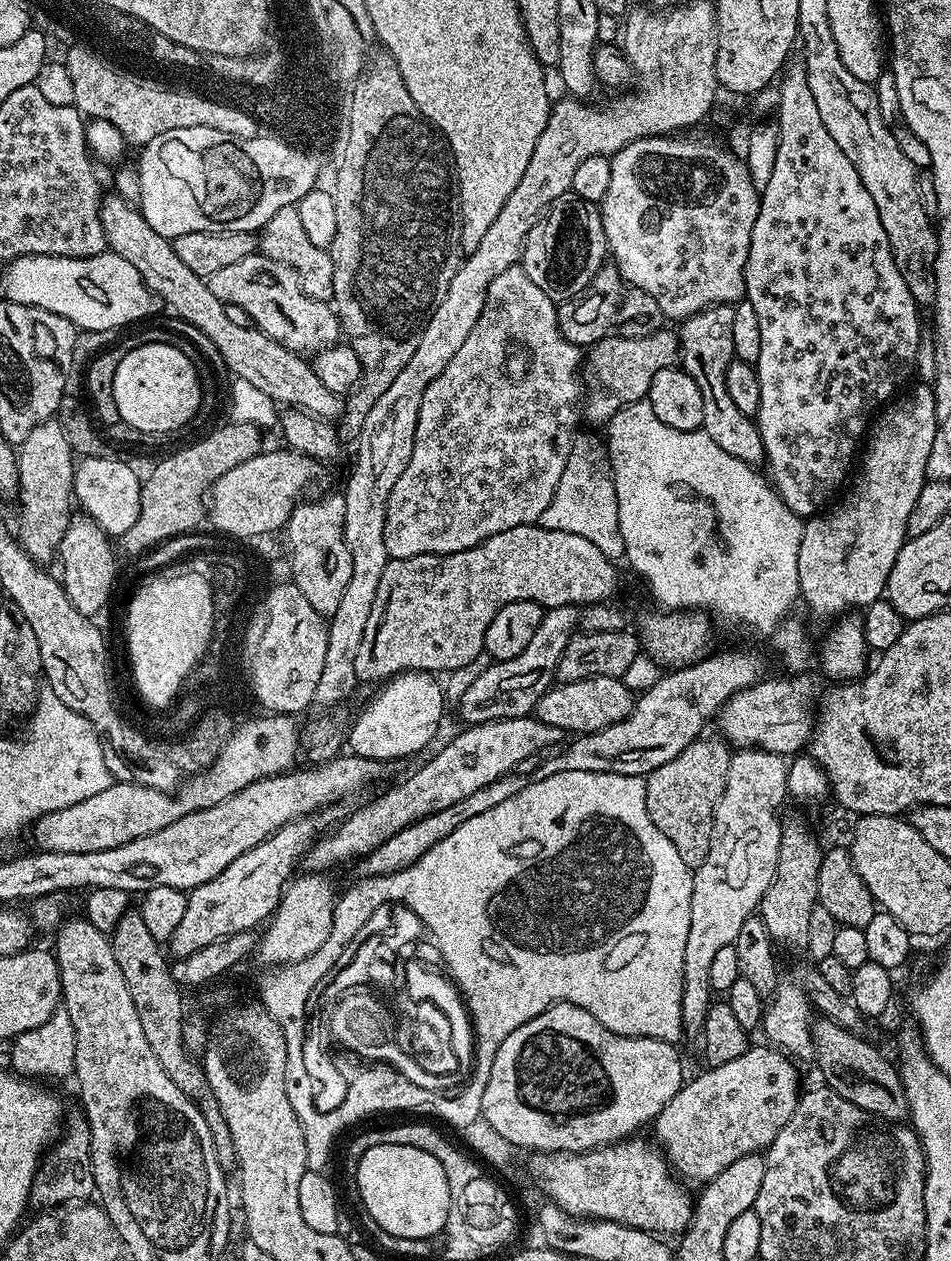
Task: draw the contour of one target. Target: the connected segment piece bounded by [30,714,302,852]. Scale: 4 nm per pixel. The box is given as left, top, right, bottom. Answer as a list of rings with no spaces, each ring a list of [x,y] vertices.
[[[260,714],[257,720],[248,720],[245,724],[237,723],[231,732],[224,748],[218,753],[217,758],[204,771],[197,771],[192,777],[172,792],[163,792],[150,786],[137,784],[122,784],[113,782],[109,788],[102,790],[102,794],[90,794],[90,798],[82,798],[82,802],[74,802],[62,810],[54,810],[45,816],[39,816],[35,824],[31,825],[32,840],[35,847],[41,852],[97,852],[110,850],[114,846],[122,846],[134,838],[142,838],[146,834],[154,834],[170,822],[178,822],[191,812],[214,806],[250,786],[250,782],[265,780],[271,776],[278,776],[293,767],[296,755],[302,752],[302,728],[296,725],[297,717],[292,714]]]

